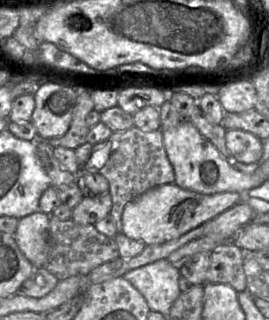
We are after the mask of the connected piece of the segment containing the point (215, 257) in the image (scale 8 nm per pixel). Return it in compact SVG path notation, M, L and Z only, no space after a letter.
M226 242L216 247L211 252L206 282L228 284L238 293L247 290L243 269L244 256L245 251L234 242Z

